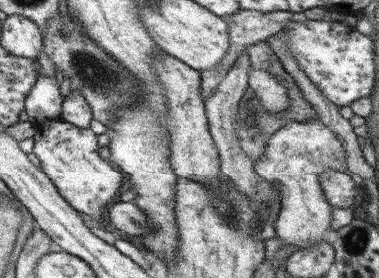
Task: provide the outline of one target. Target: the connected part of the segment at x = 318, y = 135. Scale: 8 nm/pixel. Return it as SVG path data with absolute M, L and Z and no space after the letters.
M317 118L305 123L286 122L271 135L263 158L254 163L254 170L265 181L272 183L280 197L281 211L275 224L280 245L311 247L318 241L335 238L332 234L332 205L324 193L320 173L346 171L346 149L334 131Z

